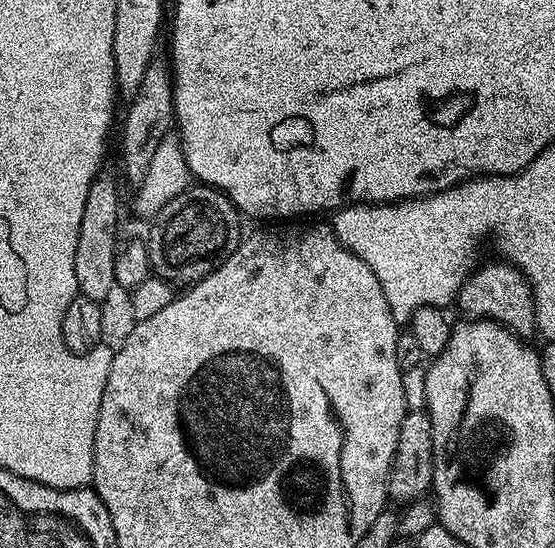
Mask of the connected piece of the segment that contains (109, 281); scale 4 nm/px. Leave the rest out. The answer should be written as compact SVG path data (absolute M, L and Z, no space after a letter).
M107 173L101 174L88 187L86 205L82 209L82 225L78 229L78 249L74 249L74 277L81 296L98 304L117 290L114 261L118 250L116 222L120 219L120 195L116 183Z

